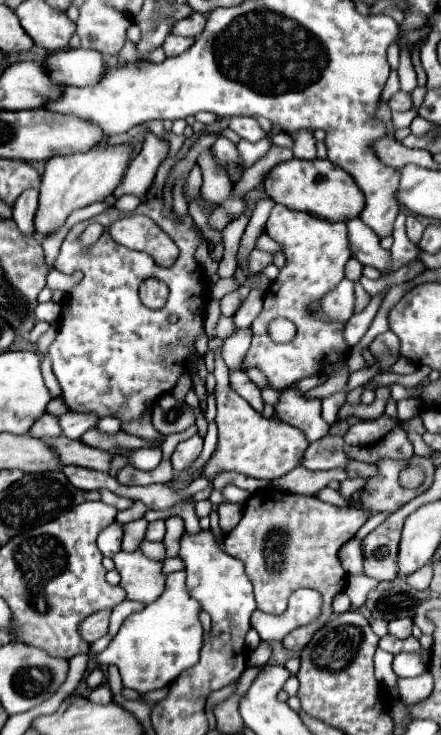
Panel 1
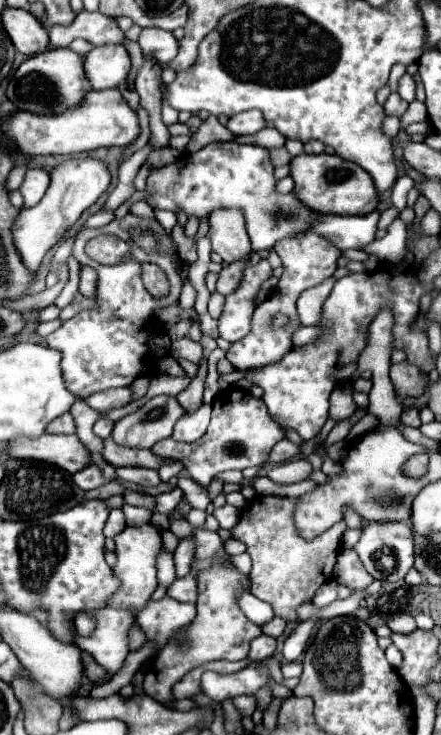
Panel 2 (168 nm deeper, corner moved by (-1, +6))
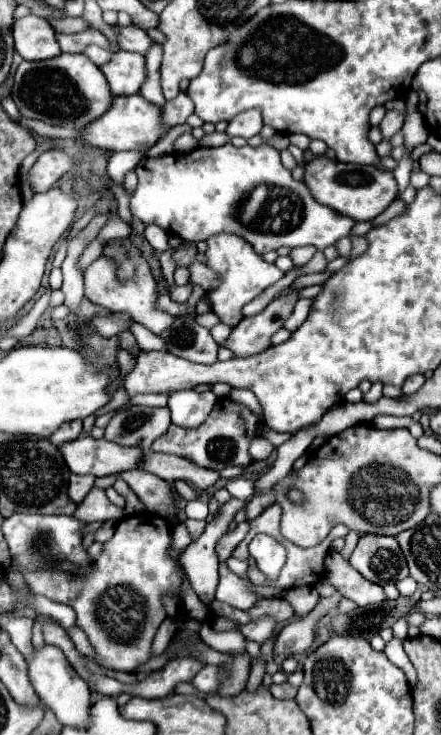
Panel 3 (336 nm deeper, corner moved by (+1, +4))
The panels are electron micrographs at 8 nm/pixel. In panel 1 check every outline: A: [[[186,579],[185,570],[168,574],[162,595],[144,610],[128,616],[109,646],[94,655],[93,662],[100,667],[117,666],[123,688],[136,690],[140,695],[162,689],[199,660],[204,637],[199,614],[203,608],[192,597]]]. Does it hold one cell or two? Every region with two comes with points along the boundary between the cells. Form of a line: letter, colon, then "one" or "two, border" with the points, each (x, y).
A: one

